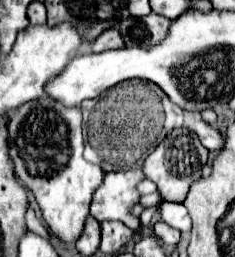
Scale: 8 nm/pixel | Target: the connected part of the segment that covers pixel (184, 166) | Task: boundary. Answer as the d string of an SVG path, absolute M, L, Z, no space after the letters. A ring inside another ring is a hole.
M176 128L146 158L144 172L156 184L158 193L165 201L182 203L187 196L190 184L200 178L202 162L204 164L208 162L208 150L200 144L200 140L192 132L188 132L184 128Z

